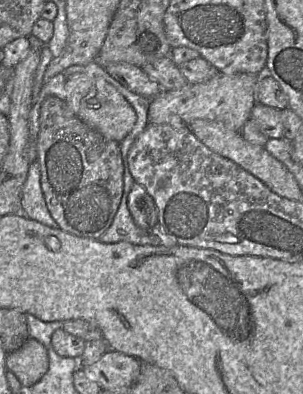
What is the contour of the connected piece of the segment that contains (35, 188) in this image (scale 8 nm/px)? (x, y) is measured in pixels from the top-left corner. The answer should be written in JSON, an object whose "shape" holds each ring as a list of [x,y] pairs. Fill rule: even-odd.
{"shape":[[[37,159],[30,163],[22,187],[21,213],[51,228],[59,228],[46,206],[40,184],[40,167]]]}

